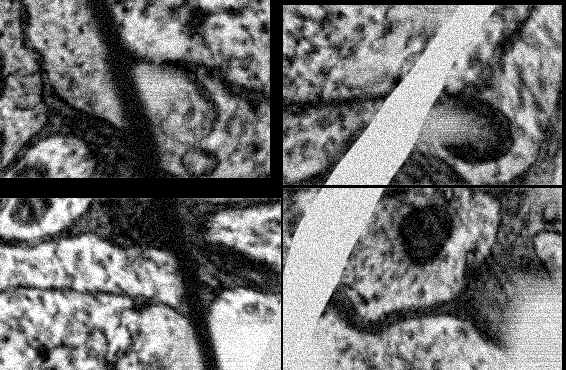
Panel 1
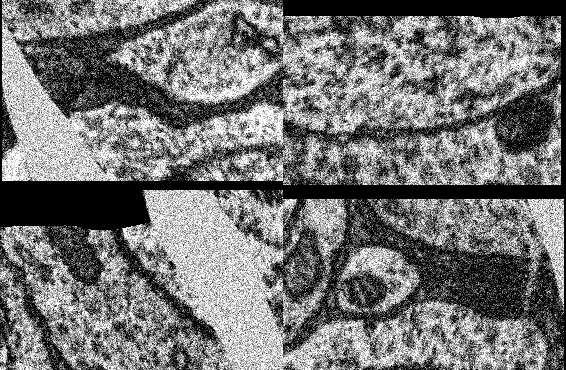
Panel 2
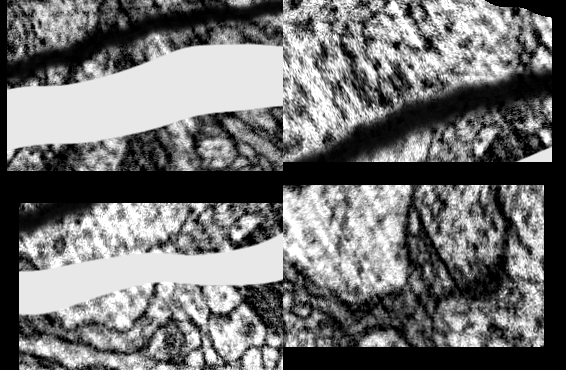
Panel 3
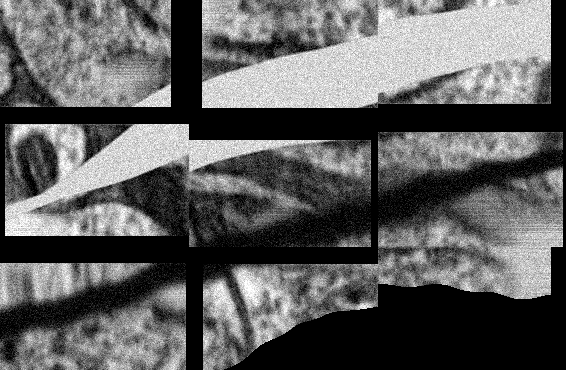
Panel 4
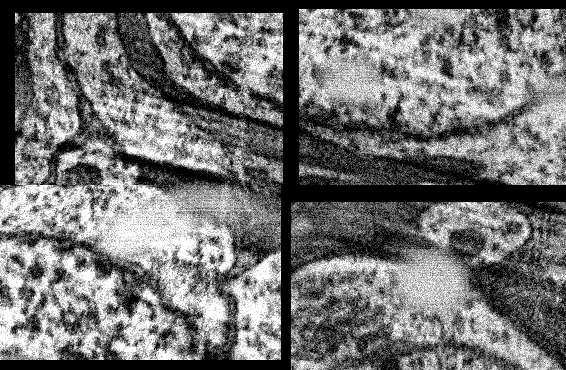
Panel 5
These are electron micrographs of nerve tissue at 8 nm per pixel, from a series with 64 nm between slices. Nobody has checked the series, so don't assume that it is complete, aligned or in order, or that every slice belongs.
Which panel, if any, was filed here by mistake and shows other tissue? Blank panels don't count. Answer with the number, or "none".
3

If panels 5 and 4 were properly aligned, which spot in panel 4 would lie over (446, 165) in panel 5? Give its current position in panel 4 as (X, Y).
(407, 166)

